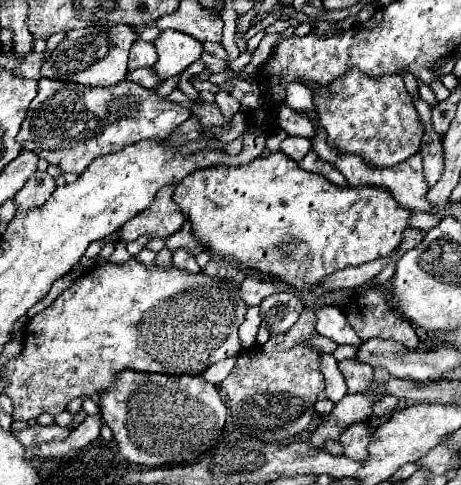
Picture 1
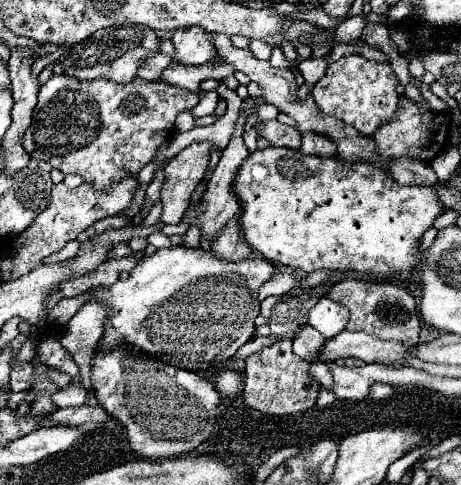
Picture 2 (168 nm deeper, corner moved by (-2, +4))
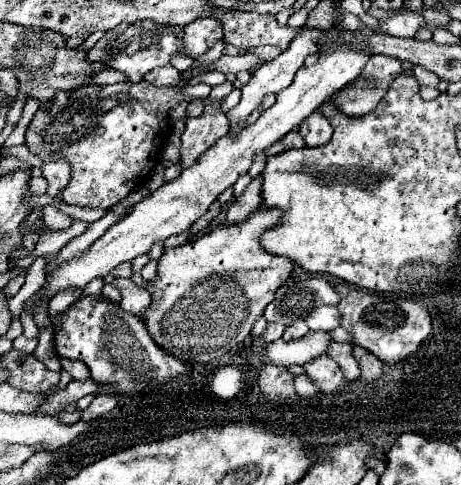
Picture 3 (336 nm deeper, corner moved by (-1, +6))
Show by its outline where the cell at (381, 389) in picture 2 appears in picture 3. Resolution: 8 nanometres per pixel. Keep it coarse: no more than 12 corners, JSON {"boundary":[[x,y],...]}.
{"boundary":[[361,346],[353,348],[361,378],[367,382],[383,374],[381,362]]}

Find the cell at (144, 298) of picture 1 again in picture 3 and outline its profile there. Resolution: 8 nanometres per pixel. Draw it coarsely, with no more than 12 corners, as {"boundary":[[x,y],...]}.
{"boundary":[[261,206],[163,252],[151,338],[211,362],[249,336],[293,260]]}

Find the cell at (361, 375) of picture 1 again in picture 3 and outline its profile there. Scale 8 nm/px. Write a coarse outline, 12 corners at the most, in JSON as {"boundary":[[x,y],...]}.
{"boundary":[[333,342],[327,356],[343,370],[347,380],[357,380],[359,370],[351,344]]}

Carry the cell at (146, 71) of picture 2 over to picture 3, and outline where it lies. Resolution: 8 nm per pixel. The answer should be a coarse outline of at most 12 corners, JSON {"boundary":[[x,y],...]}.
{"boundary":[[173,66],[155,68],[145,74],[153,86],[177,86],[181,74]]}

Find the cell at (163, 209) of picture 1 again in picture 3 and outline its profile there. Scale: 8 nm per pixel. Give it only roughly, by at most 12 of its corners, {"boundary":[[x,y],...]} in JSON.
{"boundary":[[231,82],[215,86],[199,118],[181,136],[187,168],[229,132],[221,100]]}

